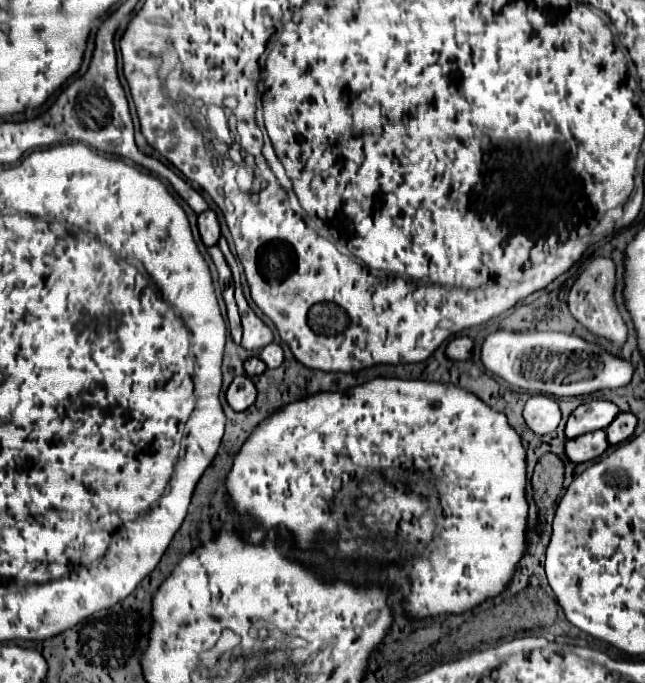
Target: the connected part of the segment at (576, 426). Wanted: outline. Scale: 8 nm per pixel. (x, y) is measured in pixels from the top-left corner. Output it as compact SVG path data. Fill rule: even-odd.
M596 399L590 403L582 403L576 407L566 423L566 439L574 439L578 435L606 429L618 415L618 407L612 401Z

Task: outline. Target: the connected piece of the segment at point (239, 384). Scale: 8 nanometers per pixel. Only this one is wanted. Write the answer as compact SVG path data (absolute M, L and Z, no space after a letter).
M234 377L226 391L226 401L234 411L246 411L256 401L256 387L250 381L250 377Z

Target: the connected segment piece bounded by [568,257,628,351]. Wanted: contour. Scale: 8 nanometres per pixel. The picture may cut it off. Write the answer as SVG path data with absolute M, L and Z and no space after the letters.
M598 257L594 261L590 261L590 265L578 275L578 279L574 281L570 293L568 293L568 307L572 317L586 327L590 333L608 339L614 349L622 349L626 335L628 335L628 327L624 325L616 303L614 303L614 283L616 283L616 265L612 259L606 257Z

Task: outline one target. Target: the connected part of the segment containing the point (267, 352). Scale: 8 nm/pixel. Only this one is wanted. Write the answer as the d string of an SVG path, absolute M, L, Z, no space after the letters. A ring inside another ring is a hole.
M276 343L266 345L266 347L260 351L260 359L262 359L270 369L282 365L282 361L284 361L284 357L282 357L282 347L276 345Z

